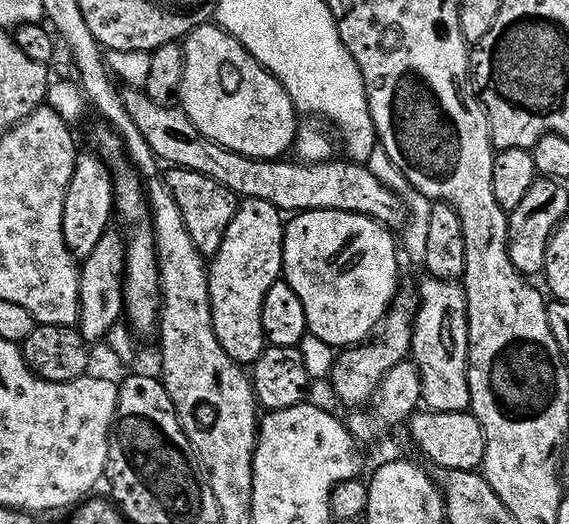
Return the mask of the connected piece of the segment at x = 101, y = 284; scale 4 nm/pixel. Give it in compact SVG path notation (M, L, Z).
M105 235L95 245L87 258L82 260L79 273L79 323L78 332L83 332L82 340L87 343L99 343L125 313L125 293L123 278L125 275L126 246L112 235Z

